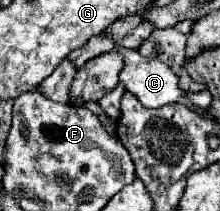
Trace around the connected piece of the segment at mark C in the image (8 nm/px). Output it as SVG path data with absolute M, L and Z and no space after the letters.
M137 50L121 52L125 66L119 74L121 84L147 108L161 108L177 102L185 92L179 88L179 76L159 58L145 58Z

